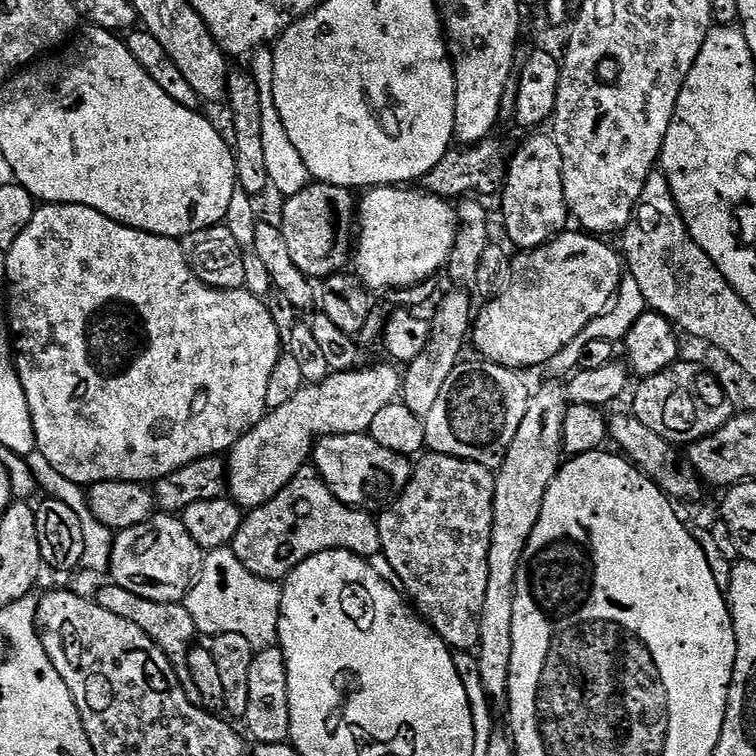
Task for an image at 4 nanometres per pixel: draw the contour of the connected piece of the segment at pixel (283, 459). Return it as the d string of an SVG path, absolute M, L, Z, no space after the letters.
M388 364L333 372L319 384L308 384L298 390L286 406L271 409L227 453L227 491L231 499L244 510L260 508L273 500L291 482L294 474L309 463L313 448L321 437L367 433L374 417L385 406L397 403L401 395L401 373L396 373L396 368Z

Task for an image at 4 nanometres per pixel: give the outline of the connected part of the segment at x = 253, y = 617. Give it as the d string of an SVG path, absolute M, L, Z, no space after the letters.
M229 546L213 548L205 555L204 564L184 603L201 635L241 634L260 651L273 647L279 639L277 624L282 592L275 581L262 579L243 566Z

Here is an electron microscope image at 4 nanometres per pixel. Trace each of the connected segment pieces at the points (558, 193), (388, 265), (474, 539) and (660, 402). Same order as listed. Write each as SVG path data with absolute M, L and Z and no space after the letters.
M532 134L528 141L511 157L508 178L504 181L504 228L517 244L517 249L531 250L547 244L565 231L570 224L570 213L562 182L562 150L551 135Z
M385 186L365 191L358 200L355 275L369 293L414 287L443 269L456 241L456 208L416 186Z
M429 451L415 461L412 477L404 492L395 499L394 506L381 511L378 516L383 559L388 559L393 574L397 576L395 579L414 601L419 615L435 628L453 650L475 649L480 642L480 615L486 602L495 493L493 469L478 462Z
M677 362L639 383L632 400L631 415L673 446L687 446L714 434L734 415L722 386L698 365Z

